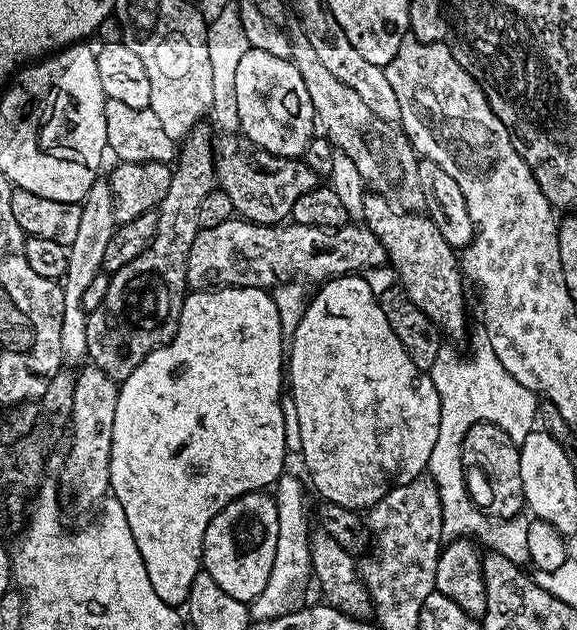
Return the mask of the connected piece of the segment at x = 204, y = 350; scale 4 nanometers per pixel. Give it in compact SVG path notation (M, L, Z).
M215 287L213 289L191 290L187 294L186 300L182 302L182 312L178 318L178 328L174 334L173 341L167 343L165 347L148 353L148 357L144 357L144 361L140 361L140 365L136 365L136 369L132 369L130 376L127 379L121 380L118 388L116 421L112 421L110 491L113 498L118 499L120 506L124 508L124 517L128 517L128 529L132 529L132 538L136 541L136 549L140 549L140 557L144 561L144 569L148 569L148 581L152 581L152 589L156 589L156 597L160 597L160 601L164 601L169 607L177 608L179 605L185 604L187 597L190 596L192 581L197 577L199 571L203 570L202 546L204 545L204 533L208 529L212 517L216 517L216 513L220 513L220 509L224 509L233 499L240 497L244 493L273 488L274 484L278 482L279 477L284 473L285 467L282 467L286 463L286 415L282 412L282 395L284 399L284 336L282 334L282 326L280 325L280 313L276 309L277 301L277 298L269 290L261 287Z

